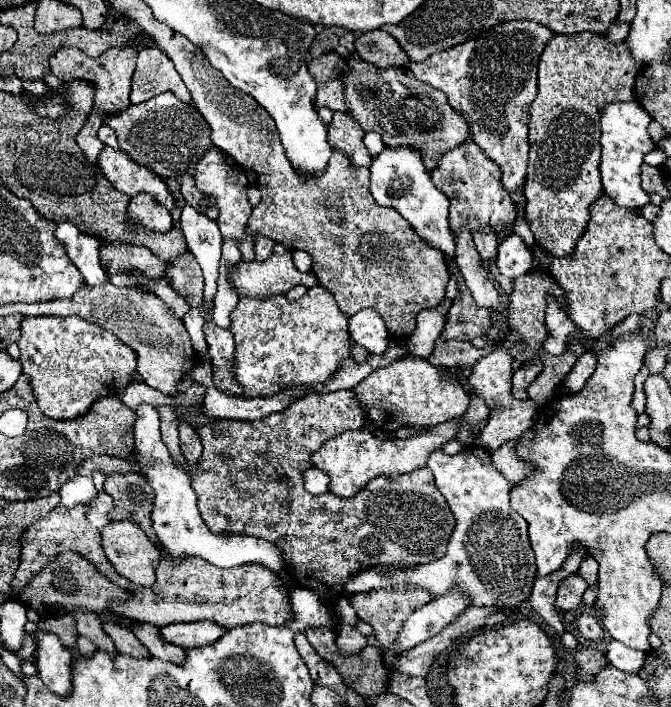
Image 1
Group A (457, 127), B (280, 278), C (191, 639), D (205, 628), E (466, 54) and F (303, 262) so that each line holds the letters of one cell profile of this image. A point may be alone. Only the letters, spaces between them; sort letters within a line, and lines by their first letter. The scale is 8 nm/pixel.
A
B
C D
E
F

